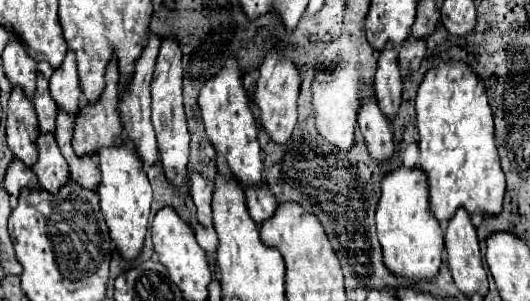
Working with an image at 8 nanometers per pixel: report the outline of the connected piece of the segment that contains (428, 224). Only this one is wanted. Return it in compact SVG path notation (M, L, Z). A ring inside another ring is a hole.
M399 166L381 182L381 198L377 204L377 236L383 248L385 266L399 276L411 280L433 278L441 266L443 230L433 216L429 204L429 178L419 166Z

